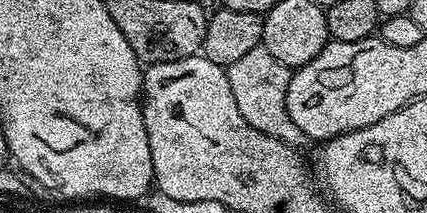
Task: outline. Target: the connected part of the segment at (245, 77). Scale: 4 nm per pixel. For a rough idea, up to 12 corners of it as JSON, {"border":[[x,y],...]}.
{"border":[[262,44],[226,68],[251,127],[304,143],[287,111],[293,74]]}

